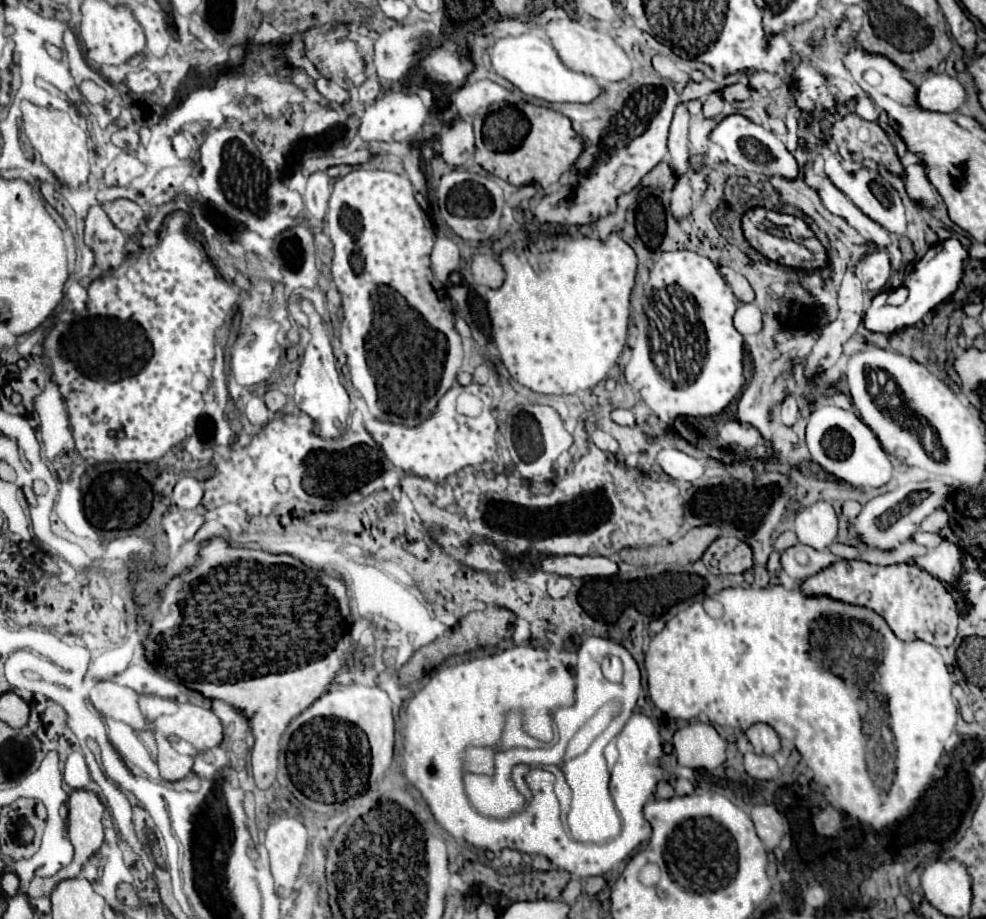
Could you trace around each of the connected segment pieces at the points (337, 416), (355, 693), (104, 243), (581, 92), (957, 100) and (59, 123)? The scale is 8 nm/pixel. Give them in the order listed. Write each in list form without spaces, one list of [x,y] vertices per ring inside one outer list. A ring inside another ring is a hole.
[[[300,297],[298,301],[300,301],[302,311],[310,319],[308,331],[310,331],[312,339],[306,345],[304,355],[302,355],[302,363],[300,363],[300,369],[298,369],[298,379],[294,383],[294,389],[296,389],[294,401],[296,401],[296,405],[298,405],[298,409],[302,413],[310,415],[316,421],[316,433],[320,437],[332,439],[332,437],[338,437],[344,431],[344,427],[346,427],[348,411],[350,411],[350,399],[348,399],[346,389],[340,385],[338,371],[336,371],[336,357],[332,355],[330,337],[324,331],[324,325],[322,325],[320,315],[316,313],[316,309],[314,309],[314,305],[312,305],[310,299]]]
[[[356,683],[340,685],[324,693],[306,709],[306,721],[320,715],[322,717],[330,715],[330,717],[338,717],[354,725],[360,725],[360,729],[368,735],[370,749],[372,749],[372,771],[370,771],[372,779],[378,779],[390,767],[392,757],[394,757],[394,715],[392,715],[392,701],[388,693],[384,693],[378,687],[366,687],[366,685],[356,685]]]
[[[90,207],[84,225],[84,243],[94,251],[102,271],[114,271],[124,259],[124,235],[112,225],[102,207]]]
[[[522,33],[518,37],[498,39],[492,45],[490,59],[492,59],[492,69],[510,83],[514,83],[522,93],[550,103],[564,103],[564,101],[590,103],[600,95],[600,85],[594,83],[592,77],[566,69],[558,59],[554,47],[546,39],[534,33]]]
[[[946,73],[942,75],[932,75],[926,77],[918,87],[918,105],[926,111],[940,111],[940,113],[950,113],[958,109],[964,103],[964,87],[960,81],[948,77]]]
[[[22,101],[22,129],[30,139],[32,147],[42,155],[42,161],[50,167],[50,171],[58,177],[62,185],[80,187],[88,181],[88,145],[86,145],[86,131],[82,131],[70,117],[70,113],[58,109],[38,107],[30,101]]]

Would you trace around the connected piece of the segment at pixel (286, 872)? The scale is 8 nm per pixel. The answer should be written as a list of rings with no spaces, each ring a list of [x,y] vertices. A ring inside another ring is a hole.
[[[280,817],[266,829],[266,849],[276,887],[294,889],[294,881],[306,859],[308,831],[296,817]]]

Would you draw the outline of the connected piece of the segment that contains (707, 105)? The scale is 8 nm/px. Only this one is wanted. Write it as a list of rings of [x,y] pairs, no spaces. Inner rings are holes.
[[[710,93],[704,101],[704,117],[716,117],[718,113],[722,113],[724,107],[724,99],[720,97],[720,93]]]

